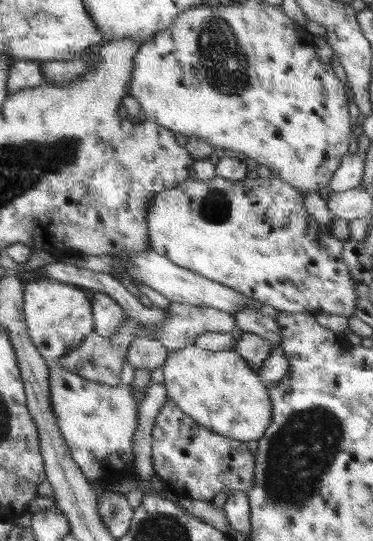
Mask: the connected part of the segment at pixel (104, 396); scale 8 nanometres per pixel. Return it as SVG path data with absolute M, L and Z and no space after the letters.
M49 363L51 406L57 416L61 436L65 438L82 474L91 481L106 485L121 477L136 477L132 439L137 431L139 405L131 387L110 387L107 384L83 379L57 363Z

